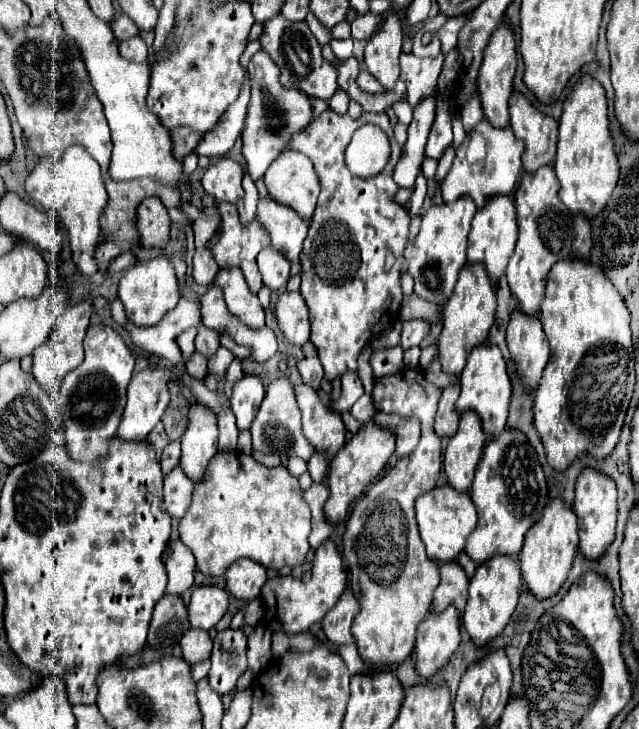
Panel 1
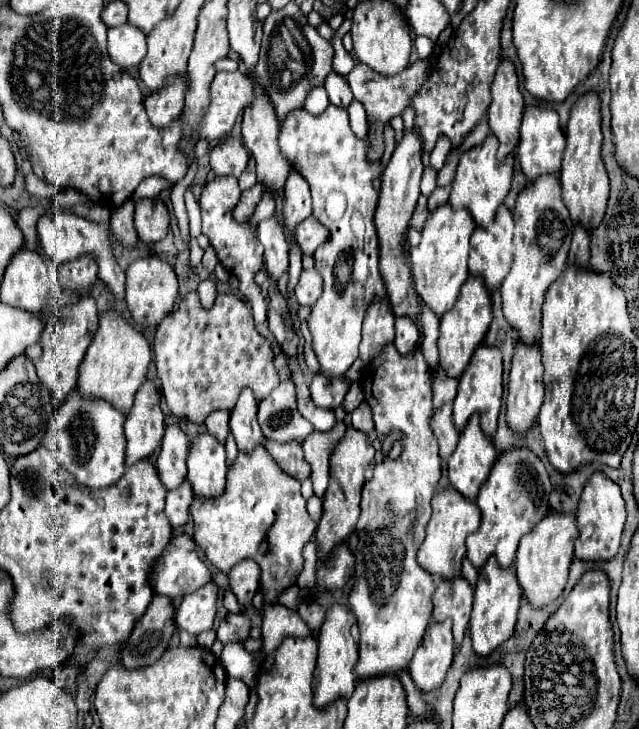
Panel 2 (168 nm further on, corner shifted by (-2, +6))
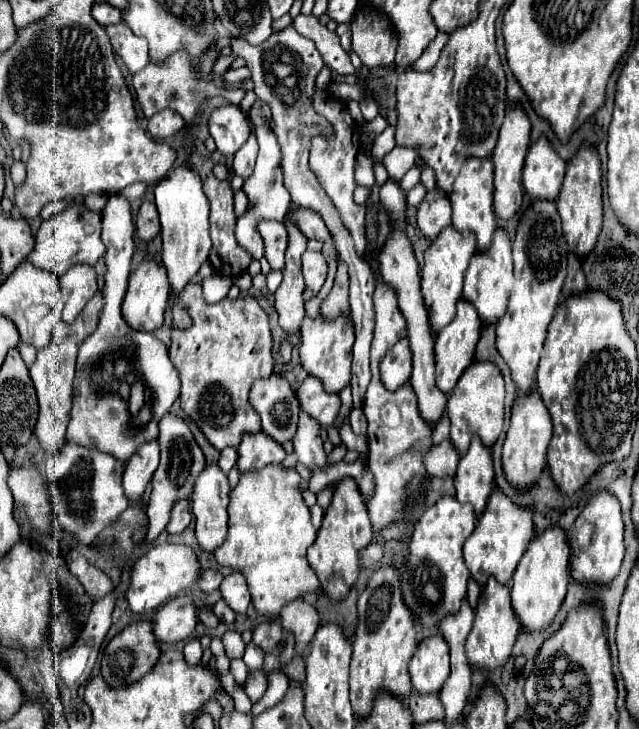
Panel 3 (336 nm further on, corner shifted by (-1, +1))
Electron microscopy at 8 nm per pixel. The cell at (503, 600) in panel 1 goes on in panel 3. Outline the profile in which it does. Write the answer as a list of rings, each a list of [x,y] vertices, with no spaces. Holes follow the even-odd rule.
[[[489,578],[487,584],[483,586],[481,600],[475,608],[475,622],[473,622],[471,634],[467,638],[467,644],[465,644],[469,664],[475,668],[483,668],[483,670],[495,670],[495,668],[503,666],[503,662],[507,662],[507,658],[511,656],[511,648],[515,644],[519,630],[521,630],[521,624],[511,606],[509,586],[499,584],[495,578]]]

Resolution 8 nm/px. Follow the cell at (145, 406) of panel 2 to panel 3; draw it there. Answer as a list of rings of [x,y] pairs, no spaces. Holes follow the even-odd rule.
[[[149,440],[143,446],[139,446],[139,450],[129,458],[123,474],[123,488],[127,498],[137,500],[139,496],[143,496],[147,482],[159,466],[159,452],[159,442]]]

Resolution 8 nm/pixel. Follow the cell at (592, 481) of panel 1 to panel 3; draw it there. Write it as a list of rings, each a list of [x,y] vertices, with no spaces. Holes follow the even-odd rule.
[[[601,490],[597,492],[583,512],[575,520],[575,530],[583,526],[583,522],[591,522],[595,526],[595,538],[587,550],[573,550],[571,554],[571,576],[579,582],[599,582],[607,584],[621,568],[623,562],[623,520],[621,520],[621,506],[615,500],[615,494]]]

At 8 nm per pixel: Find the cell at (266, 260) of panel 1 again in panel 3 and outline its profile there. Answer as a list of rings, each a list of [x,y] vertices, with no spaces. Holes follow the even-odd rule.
[[[261,222],[259,232],[265,240],[265,258],[273,270],[283,270],[285,266],[285,248],[287,232],[283,222]]]

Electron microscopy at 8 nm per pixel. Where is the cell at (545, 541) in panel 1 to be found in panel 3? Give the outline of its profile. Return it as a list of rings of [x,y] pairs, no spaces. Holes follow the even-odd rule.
[[[547,528],[529,542],[511,582],[511,602],[517,618],[521,620],[523,630],[539,632],[547,628],[555,618],[567,594],[567,584],[571,578],[569,556],[571,556],[569,534],[563,528]]]

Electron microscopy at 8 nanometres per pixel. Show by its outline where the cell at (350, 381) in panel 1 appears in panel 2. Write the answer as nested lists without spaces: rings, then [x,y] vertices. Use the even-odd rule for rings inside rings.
[[[316,375],[310,383],[312,399],[316,405],[324,409],[336,409],[342,405],[346,391],[350,389],[350,383],[344,379],[332,379],[328,381],[324,375]]]

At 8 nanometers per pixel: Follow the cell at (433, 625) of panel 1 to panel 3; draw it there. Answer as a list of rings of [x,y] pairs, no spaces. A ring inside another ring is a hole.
[[[441,634],[419,642],[409,662],[409,674],[415,692],[437,694],[449,676],[449,644]]]

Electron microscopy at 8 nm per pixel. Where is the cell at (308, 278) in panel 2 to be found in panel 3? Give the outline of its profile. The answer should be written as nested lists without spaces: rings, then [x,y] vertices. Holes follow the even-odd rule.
[[[305,252],[303,254],[303,278],[305,278],[305,288],[317,294],[327,278],[327,262],[321,254],[317,252]]]

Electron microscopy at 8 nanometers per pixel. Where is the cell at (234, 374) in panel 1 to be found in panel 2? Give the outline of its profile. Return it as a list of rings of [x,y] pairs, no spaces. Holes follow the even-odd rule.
[[[216,411],[216,413],[212,413],[210,417],[208,417],[208,421],[206,421],[206,427],[208,427],[208,431],[222,443],[222,445],[226,445],[226,439],[228,439],[228,435],[230,435],[230,412],[229,411]]]

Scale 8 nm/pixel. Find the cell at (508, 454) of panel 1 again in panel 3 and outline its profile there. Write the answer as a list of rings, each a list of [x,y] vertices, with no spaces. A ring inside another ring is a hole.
[[[497,486],[493,488],[493,492],[487,500],[487,508],[479,516],[473,534],[463,544],[463,556],[465,556],[467,568],[471,572],[471,578],[475,578],[481,586],[483,586],[483,582],[487,582],[489,576],[495,576],[503,584],[511,582],[515,566],[519,564],[527,544],[535,536],[533,514],[535,514],[533,506],[515,504],[509,496],[505,496],[505,492],[501,488],[497,488]]]

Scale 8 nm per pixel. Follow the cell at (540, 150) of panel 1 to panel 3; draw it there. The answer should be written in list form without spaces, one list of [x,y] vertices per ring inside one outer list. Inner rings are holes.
[[[539,136],[531,144],[523,166],[523,188],[531,198],[555,200],[565,174],[565,160],[555,152],[547,136]]]

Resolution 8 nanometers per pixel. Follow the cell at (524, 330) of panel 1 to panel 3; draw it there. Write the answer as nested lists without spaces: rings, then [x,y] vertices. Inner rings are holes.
[[[531,390],[531,394],[519,394],[511,406],[509,430],[503,442],[503,468],[507,480],[513,482],[515,486],[531,486],[545,468],[547,462],[545,452],[549,440],[551,440],[551,418],[541,396],[537,394],[537,390]]]

